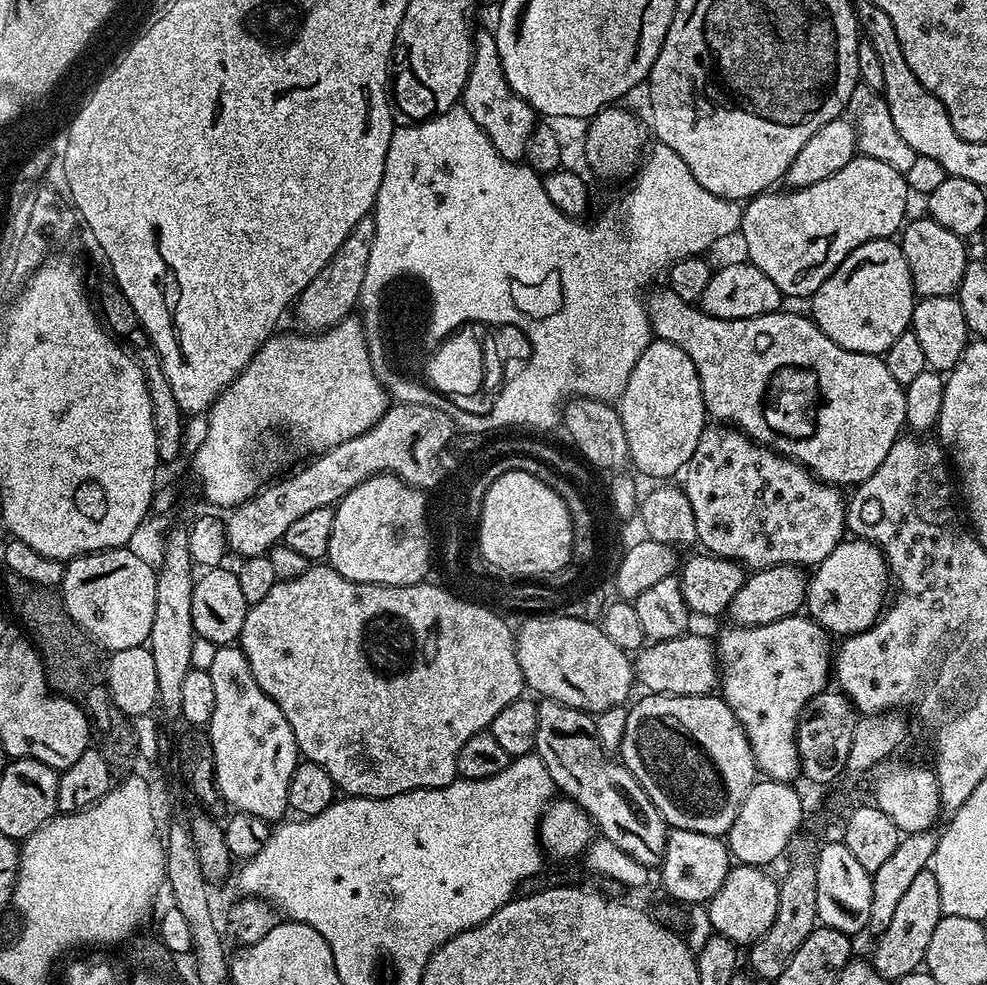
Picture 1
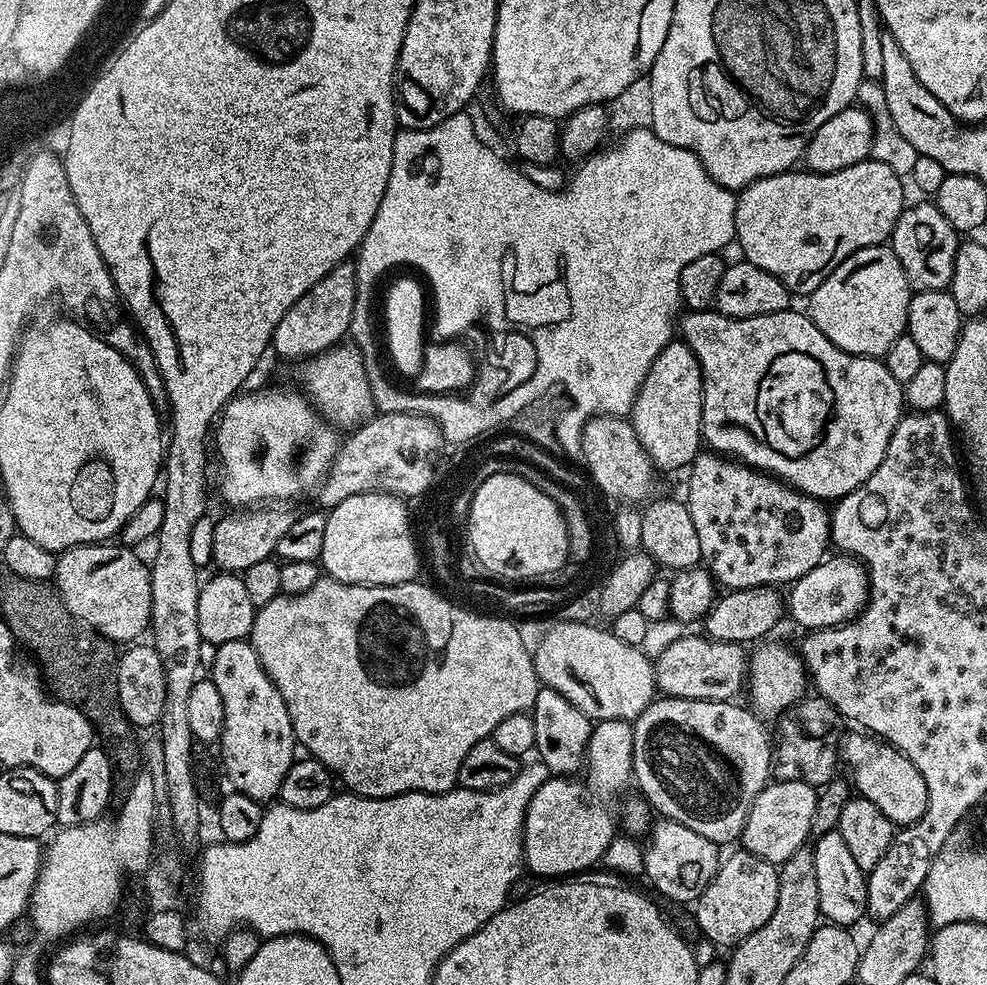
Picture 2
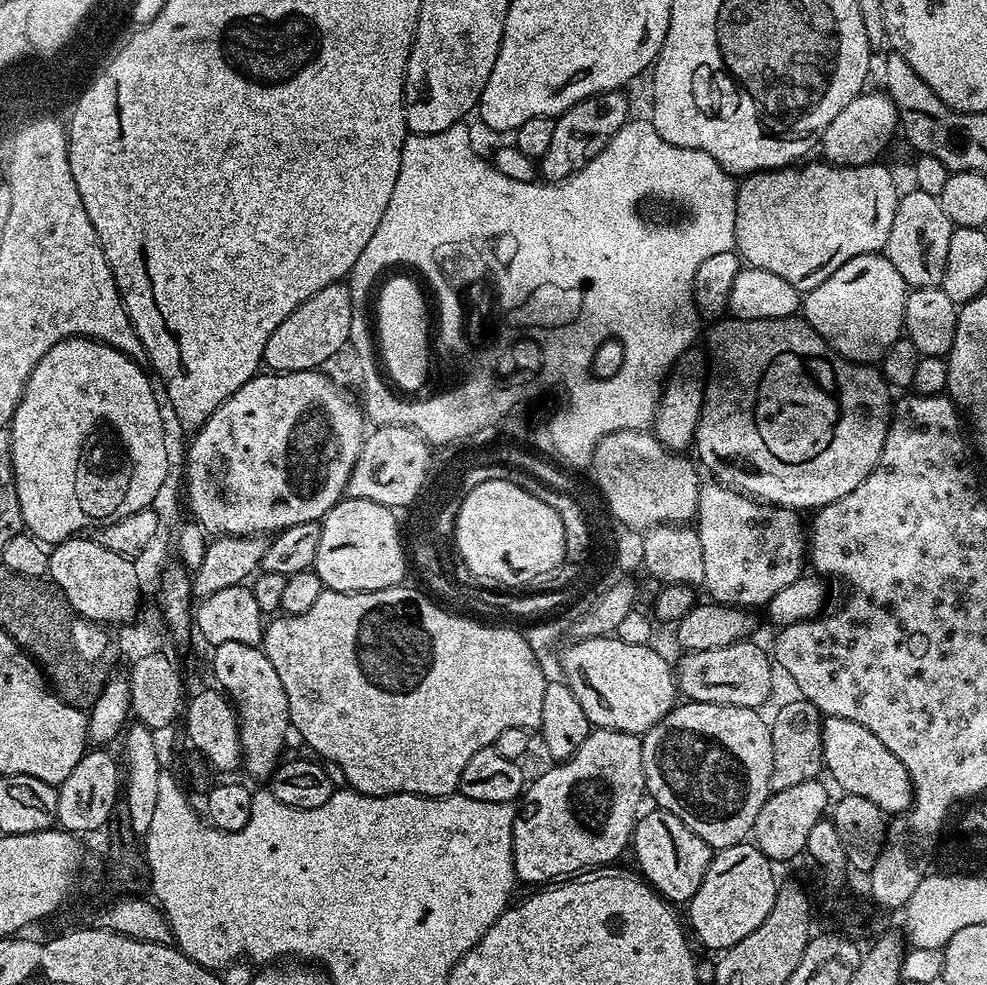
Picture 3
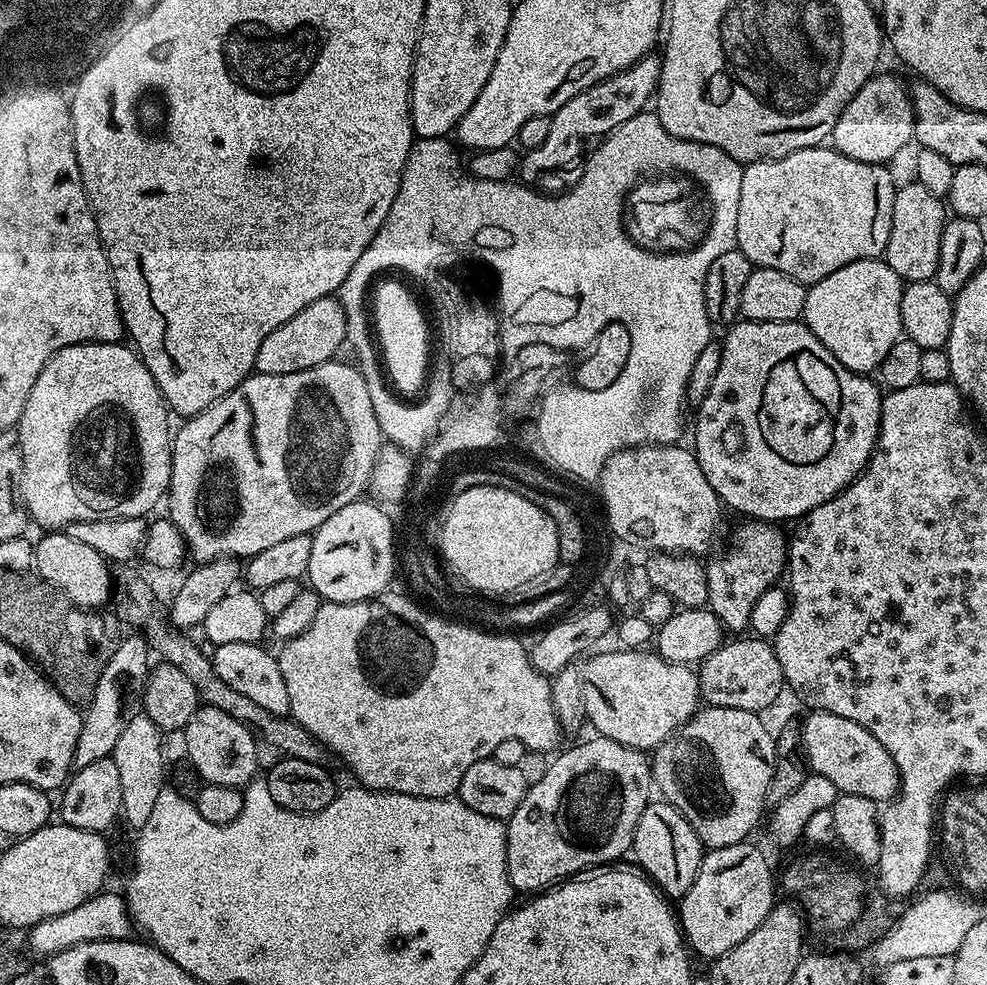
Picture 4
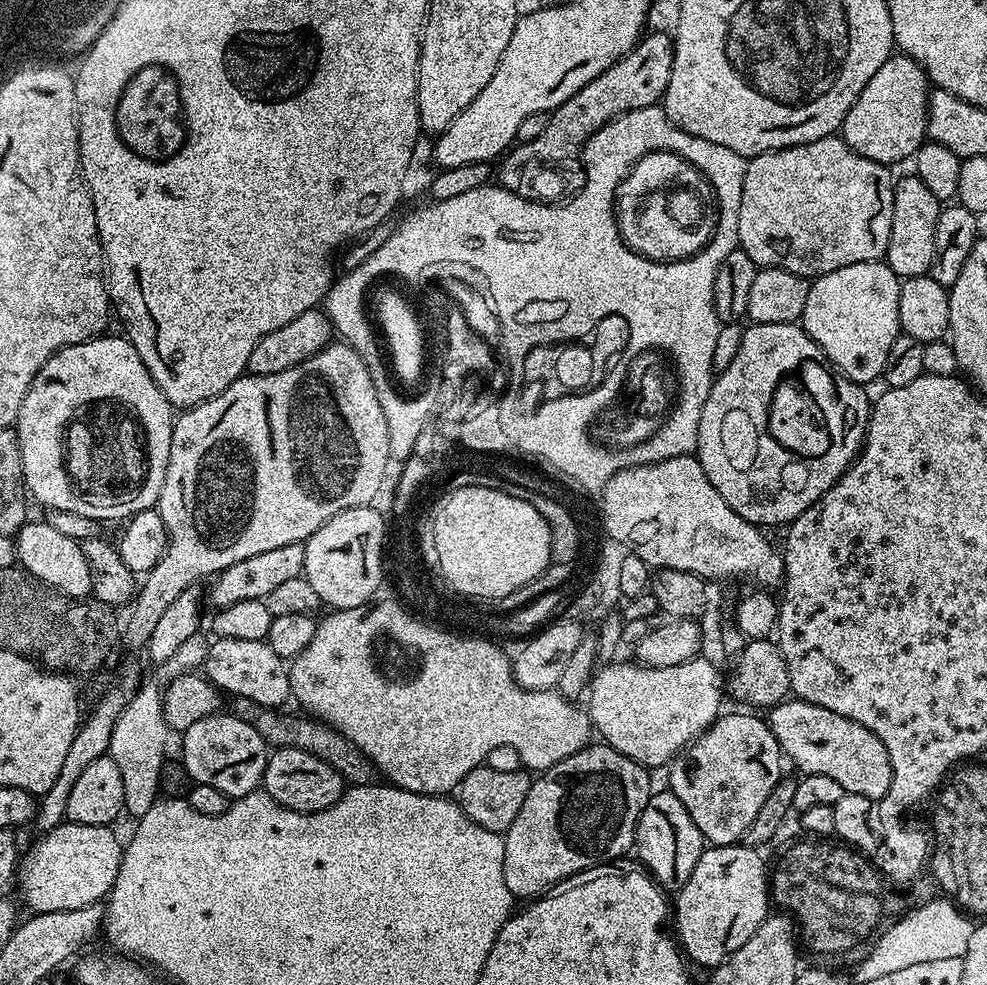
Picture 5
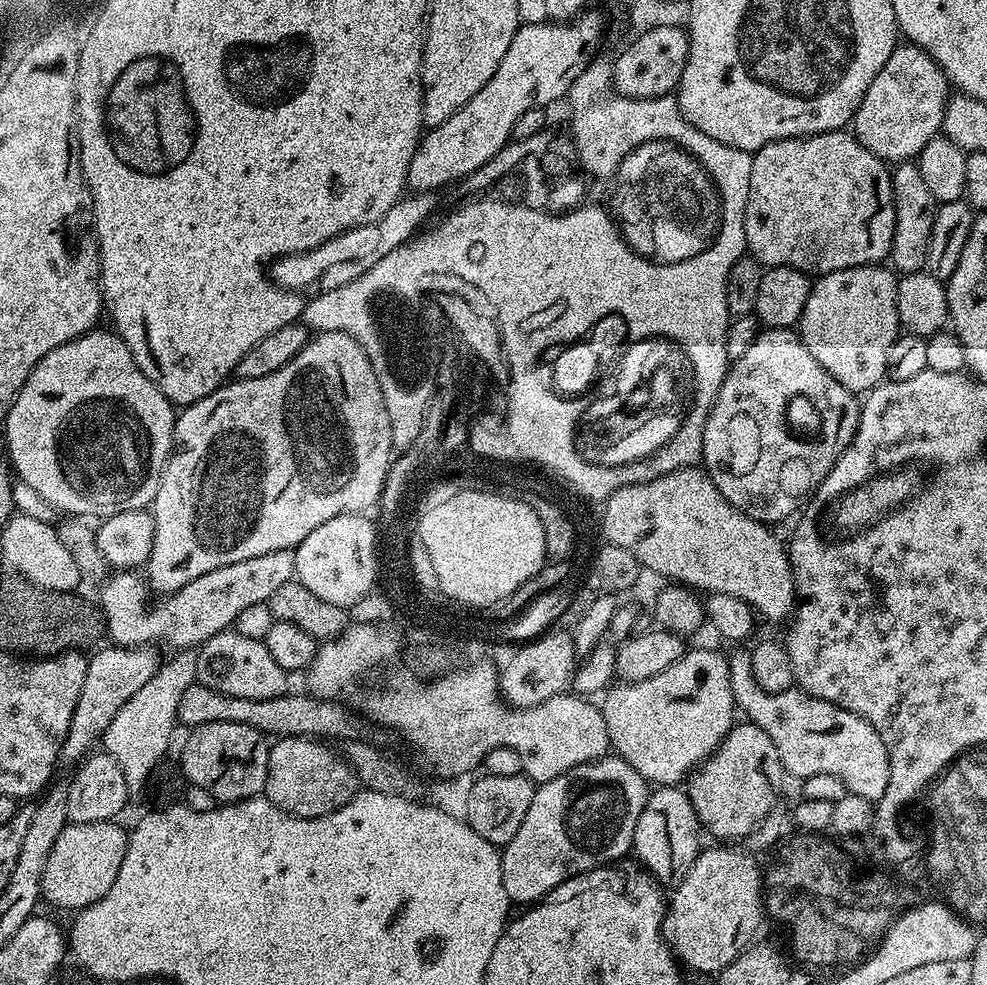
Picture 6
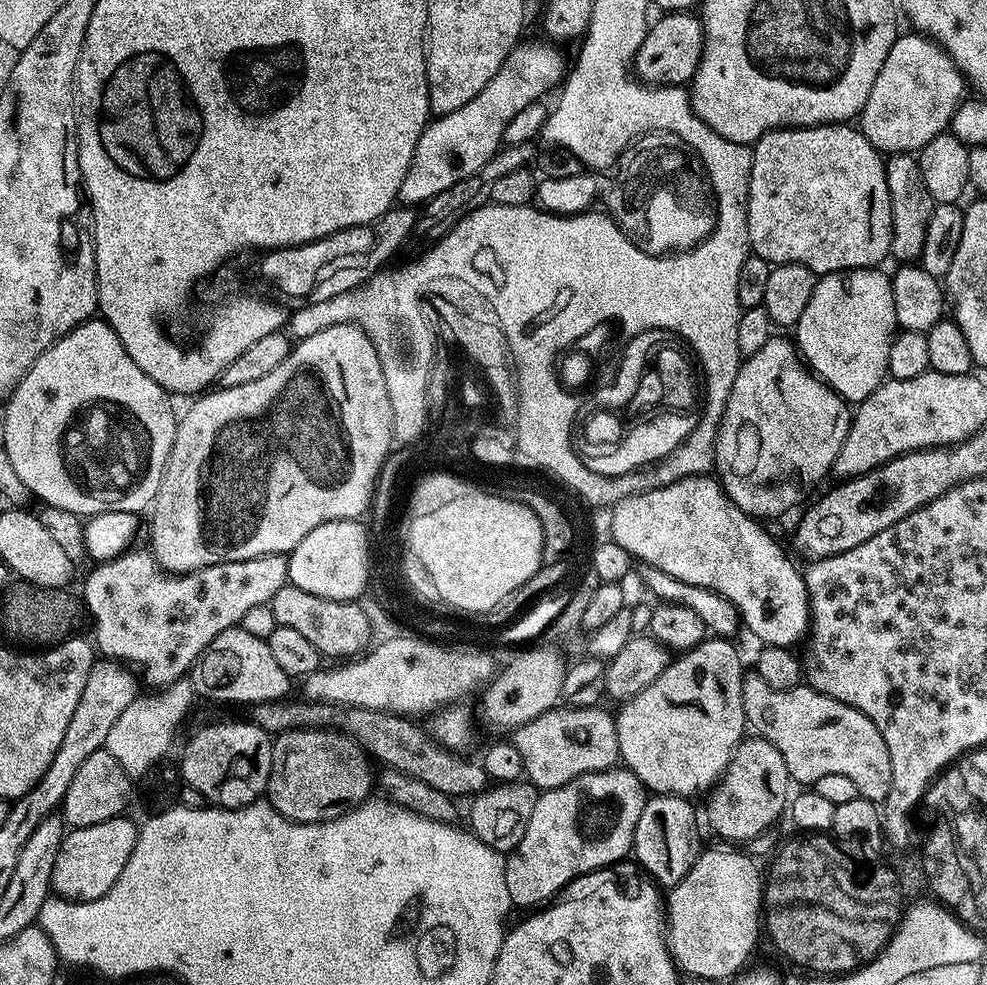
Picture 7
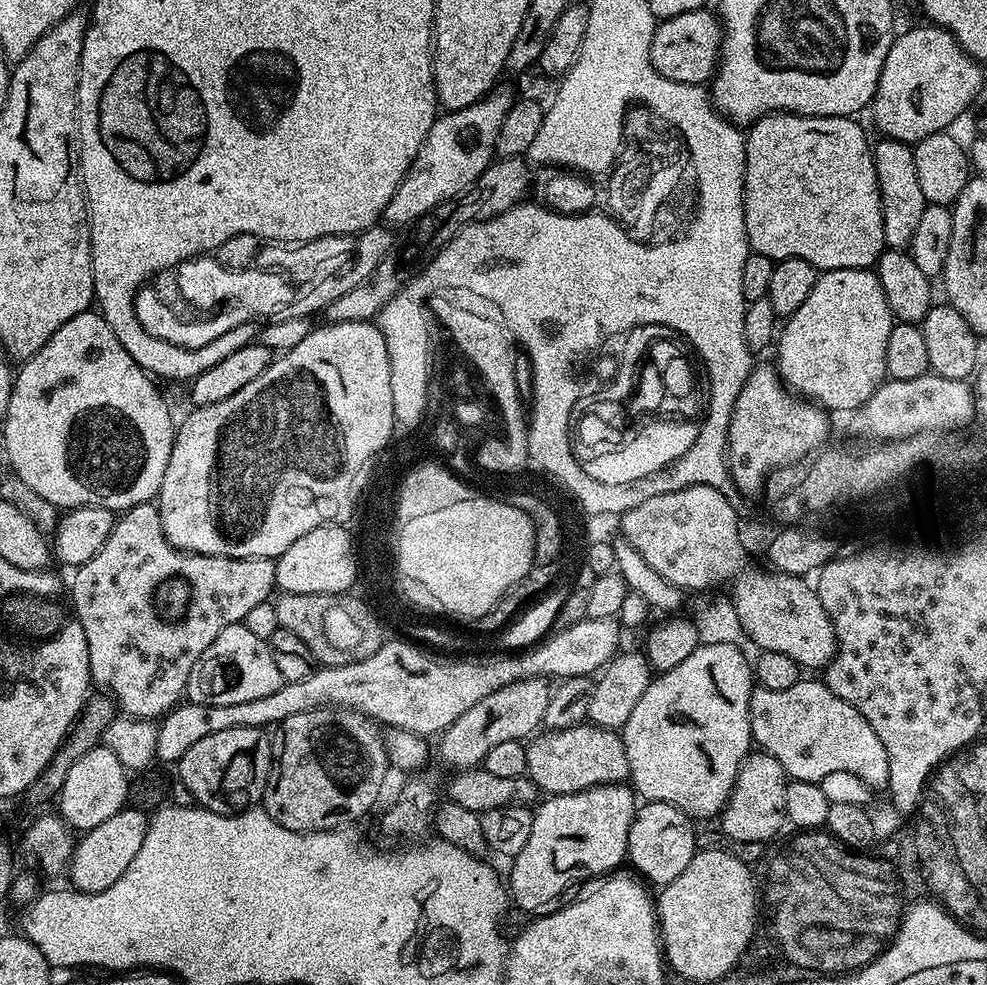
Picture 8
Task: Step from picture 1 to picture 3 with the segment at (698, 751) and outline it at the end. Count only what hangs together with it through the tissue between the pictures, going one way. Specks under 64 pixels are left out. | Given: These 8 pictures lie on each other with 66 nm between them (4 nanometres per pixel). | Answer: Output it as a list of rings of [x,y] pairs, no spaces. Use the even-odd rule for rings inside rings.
[[[680,702],[665,714],[657,724],[648,732],[643,733],[642,739],[642,770],[644,771],[644,786],[649,797],[656,799],[656,808],[664,808],[670,814],[677,816],[688,829],[702,842],[706,842],[709,848],[719,850],[729,848],[735,844],[743,844],[752,835],[752,827],[758,818],[758,810],[767,802],[770,795],[770,770],[774,770],[774,746],[772,745],[772,729],[769,721],[760,717],[761,713],[755,708],[743,708],[742,706],[726,706],[725,704],[711,704],[710,702]]]

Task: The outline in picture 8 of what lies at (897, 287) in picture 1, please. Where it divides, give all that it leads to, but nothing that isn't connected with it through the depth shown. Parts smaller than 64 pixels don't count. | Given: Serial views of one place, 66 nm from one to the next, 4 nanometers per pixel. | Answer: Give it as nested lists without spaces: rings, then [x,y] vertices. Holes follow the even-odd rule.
[[[821,271],[806,302],[779,329],[774,367],[795,395],[832,414],[855,413],[886,379],[886,342],[893,323],[882,282],[875,271]]]

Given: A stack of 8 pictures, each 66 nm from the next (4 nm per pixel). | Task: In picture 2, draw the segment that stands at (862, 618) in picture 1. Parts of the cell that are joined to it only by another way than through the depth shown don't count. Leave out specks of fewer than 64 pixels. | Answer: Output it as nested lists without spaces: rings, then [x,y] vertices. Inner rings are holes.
[[[836,554],[793,581],[786,596],[789,617],[807,631],[836,627],[852,620],[868,602],[868,571],[855,557]]]

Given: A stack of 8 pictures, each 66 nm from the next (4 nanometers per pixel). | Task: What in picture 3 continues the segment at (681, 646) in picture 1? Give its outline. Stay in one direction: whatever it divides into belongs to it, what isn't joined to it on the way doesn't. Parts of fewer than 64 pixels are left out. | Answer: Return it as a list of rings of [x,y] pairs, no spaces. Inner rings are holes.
[[[751,639],[740,640],[718,650],[698,650],[681,655],[680,668],[675,669],[676,686],[681,697],[689,701],[763,709],[772,692],[773,661]]]

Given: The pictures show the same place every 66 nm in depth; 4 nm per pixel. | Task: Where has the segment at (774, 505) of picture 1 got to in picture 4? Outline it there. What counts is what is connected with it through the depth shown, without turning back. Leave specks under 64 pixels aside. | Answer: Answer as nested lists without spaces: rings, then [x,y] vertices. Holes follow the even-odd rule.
[[[745,519],[744,524],[736,528],[732,536],[732,545],[721,556],[716,556],[706,564],[706,582],[708,583],[707,607],[720,619],[720,623],[732,634],[740,634],[745,630],[751,618],[758,598],[768,588],[777,583],[776,580],[785,575],[788,562],[786,536],[779,532],[777,525],[762,520]]]

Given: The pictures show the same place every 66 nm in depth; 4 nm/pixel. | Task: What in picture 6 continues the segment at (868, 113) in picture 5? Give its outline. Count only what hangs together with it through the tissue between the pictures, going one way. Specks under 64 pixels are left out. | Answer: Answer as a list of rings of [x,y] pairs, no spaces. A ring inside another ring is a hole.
[[[897,43],[890,58],[886,58],[886,66],[878,70],[874,82],[870,82],[862,102],[856,107],[851,131],[879,160],[911,161],[919,157],[922,146],[943,129],[949,95],[948,76],[929,52],[916,44]]]

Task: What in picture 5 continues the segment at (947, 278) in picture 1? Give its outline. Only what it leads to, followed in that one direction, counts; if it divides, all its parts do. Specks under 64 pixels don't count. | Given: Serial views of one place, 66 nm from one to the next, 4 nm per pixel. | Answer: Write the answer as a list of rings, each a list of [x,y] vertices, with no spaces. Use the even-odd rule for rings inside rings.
[[[915,175],[896,180],[892,193],[894,210],[886,262],[890,270],[901,278],[929,275],[934,262],[934,230],[938,226],[942,202],[934,198],[934,194],[930,194],[930,190],[926,190],[926,186]]]

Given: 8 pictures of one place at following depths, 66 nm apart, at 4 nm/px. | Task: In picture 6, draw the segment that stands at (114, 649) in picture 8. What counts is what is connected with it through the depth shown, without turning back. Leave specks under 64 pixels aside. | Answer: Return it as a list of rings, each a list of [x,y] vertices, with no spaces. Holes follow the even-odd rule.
[[[291,548],[286,550],[270,550],[270,554],[258,554],[258,558],[246,558],[245,560],[239,560],[233,564],[227,564],[222,566],[218,570],[210,570],[210,574],[202,574],[202,578],[194,578],[194,582],[190,582],[186,586],[182,586],[177,590],[177,592],[165,595],[156,605],[148,604],[148,596],[150,597],[150,588],[146,583],[145,577],[143,575],[137,574],[132,570],[120,570],[115,574],[109,575],[108,579],[100,585],[98,589],[98,595],[100,595],[100,600],[98,599],[98,607],[104,614],[106,621],[106,632],[107,635],[112,635],[111,643],[113,645],[122,648],[134,648],[137,646],[161,646],[160,644],[165,644],[166,647],[172,648],[170,650],[192,650],[197,646],[204,643],[205,640],[209,640],[214,634],[231,629],[236,623],[238,614],[242,614],[242,610],[246,610],[250,606],[258,606],[259,604],[267,604],[270,594],[274,594],[274,590],[278,590],[278,586],[283,586],[285,582],[290,582],[294,579],[296,574],[296,553]]]

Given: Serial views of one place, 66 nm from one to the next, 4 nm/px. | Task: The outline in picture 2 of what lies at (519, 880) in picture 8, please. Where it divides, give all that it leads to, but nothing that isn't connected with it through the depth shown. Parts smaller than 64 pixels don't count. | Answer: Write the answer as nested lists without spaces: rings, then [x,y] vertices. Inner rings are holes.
[[[597,720],[593,723],[582,775],[579,778],[550,778],[538,786],[530,798],[524,819],[524,868],[527,871],[532,871],[536,876],[568,878],[573,874],[587,873],[584,872],[587,868],[603,861],[606,850],[618,835],[618,803],[629,791],[628,784],[630,788],[633,783],[633,758],[634,730],[629,721]]]

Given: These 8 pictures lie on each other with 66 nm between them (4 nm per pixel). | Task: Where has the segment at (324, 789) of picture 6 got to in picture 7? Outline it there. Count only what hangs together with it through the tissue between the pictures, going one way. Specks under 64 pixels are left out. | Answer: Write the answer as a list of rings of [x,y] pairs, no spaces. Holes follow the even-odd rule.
[[[292,728],[279,733],[272,742],[272,765],[266,789],[267,803],[278,814],[299,824],[317,824],[338,818],[351,808],[357,808],[373,795],[374,768],[368,753],[353,736],[335,728]]]

